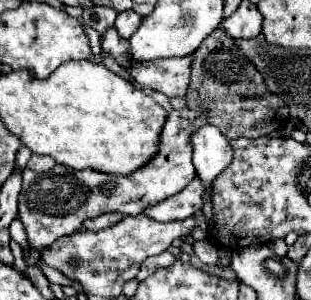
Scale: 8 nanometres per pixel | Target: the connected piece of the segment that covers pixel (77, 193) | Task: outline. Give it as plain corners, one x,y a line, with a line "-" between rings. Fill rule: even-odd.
187,107
181,111
171,111
167,115
167,123
163,125
163,131
159,135
159,155
155,155
155,159
151,159
151,163
147,163
147,167
139,167
139,171
133,171
131,175
109,175
109,173
99,173
93,169
75,171
75,169
63,167
63,165
55,165
51,171
45,171
45,173
35,173
31,169
23,169
23,189
19,195
19,219
25,225
27,241
31,243
31,247
43,249
43,247
51,245
53,241
57,241
59,237
75,233
77,229
81,229
81,223
85,219
93,219
93,217
109,213
109,211
119,211
123,215
139,215
139,213
143,213
143,209
183,191
191,183
191,179
197,175
195,167
191,163
189,135
207,123
205,115
207,115
207,111
203,111
203,109
189,111

